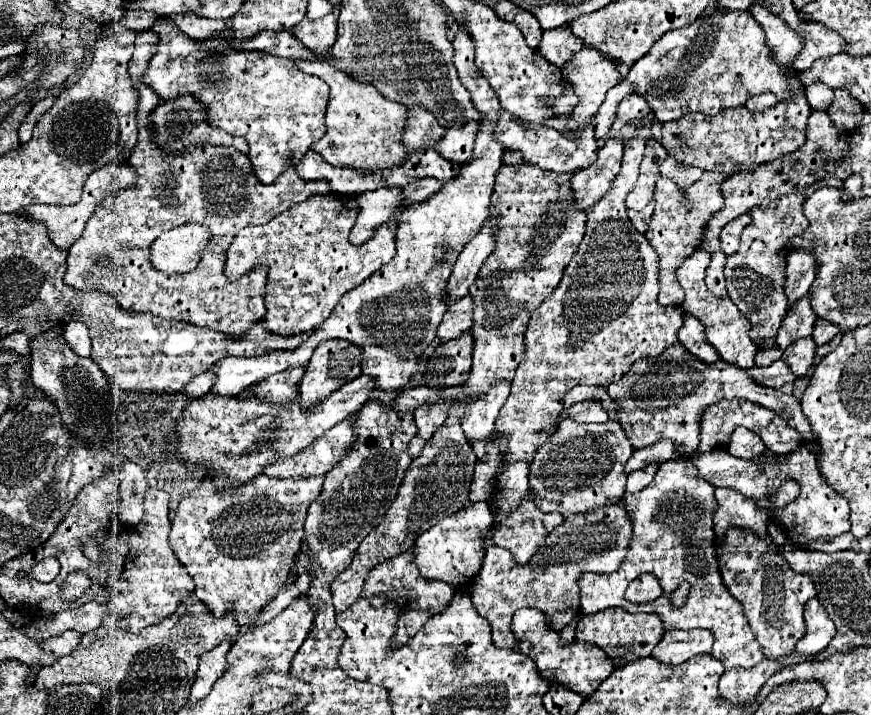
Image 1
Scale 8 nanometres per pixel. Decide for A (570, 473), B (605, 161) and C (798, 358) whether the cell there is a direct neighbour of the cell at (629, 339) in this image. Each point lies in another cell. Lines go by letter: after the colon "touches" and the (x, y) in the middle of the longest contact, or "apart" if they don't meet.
A: touches (544, 442)
B: touches (612, 181)
C: apart

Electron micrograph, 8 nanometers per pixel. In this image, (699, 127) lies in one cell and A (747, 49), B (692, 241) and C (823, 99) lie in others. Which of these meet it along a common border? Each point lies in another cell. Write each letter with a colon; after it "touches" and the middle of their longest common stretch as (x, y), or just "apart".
A: touches (704, 113)
B: touches (716, 172)
C: touches (807, 101)

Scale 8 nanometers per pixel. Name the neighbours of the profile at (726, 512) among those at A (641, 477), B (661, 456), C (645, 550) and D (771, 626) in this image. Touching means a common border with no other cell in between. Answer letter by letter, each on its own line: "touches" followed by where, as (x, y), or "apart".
A: apart
B: apart
C: touches (713, 514)
D: touches (743, 530)

